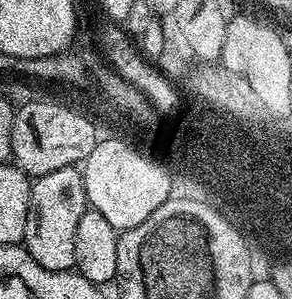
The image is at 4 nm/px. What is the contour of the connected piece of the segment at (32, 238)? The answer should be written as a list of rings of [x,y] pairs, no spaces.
[[[76,167],[54,169],[54,173],[46,173],[33,182],[22,245],[42,269],[70,271],[75,268],[74,233],[78,233],[78,221],[82,221],[87,210],[84,176]]]

